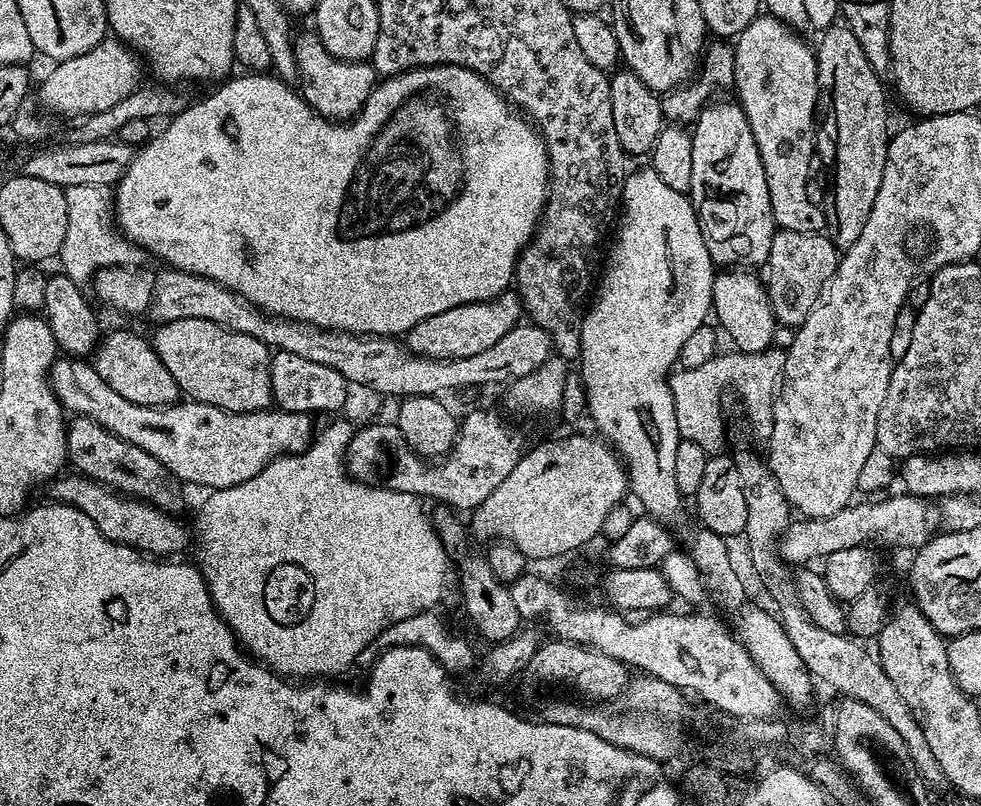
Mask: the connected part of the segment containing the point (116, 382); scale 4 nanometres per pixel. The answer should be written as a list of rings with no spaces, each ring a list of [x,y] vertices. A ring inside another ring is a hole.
[[[112,332],[105,340],[103,337],[94,352],[94,367],[98,374],[102,374],[102,382],[106,382],[110,390],[138,406],[166,408],[181,399],[181,390],[174,378],[170,378],[170,370],[162,366],[162,358],[158,358],[149,341],[145,337],[143,340],[136,332]]]

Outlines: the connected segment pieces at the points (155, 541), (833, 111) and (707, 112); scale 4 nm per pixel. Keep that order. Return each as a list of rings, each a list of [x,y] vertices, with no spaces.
[[[66,475],[51,481],[51,499],[55,503],[69,504],[82,510],[82,514],[86,514],[86,518],[90,518],[90,522],[94,522],[94,526],[98,526],[98,530],[102,530],[106,538],[130,546],[137,552],[145,553],[152,558],[172,558],[175,557],[172,556],[175,552],[182,551],[187,544],[189,547],[190,528],[179,520],[181,518],[179,515],[164,512],[160,508],[155,508],[153,504],[147,504],[144,500],[133,500],[131,496],[121,496],[120,493],[86,476]]]
[[[836,22],[821,31],[818,38],[820,45],[817,43],[814,48],[818,78],[815,155],[832,175],[826,203],[826,232],[837,249],[846,250],[858,242],[858,234],[862,234],[870,210],[874,210],[878,186],[882,186],[890,139],[888,100],[884,97],[881,73],[870,66],[866,54],[862,54],[862,42],[854,38],[847,26]]]
[[[709,103],[694,121],[690,199],[713,265],[764,266],[768,263],[770,242],[778,231],[776,219],[770,206],[770,190],[766,186],[766,170],[762,170],[758,142],[754,142],[750,122],[739,103],[731,103]]]

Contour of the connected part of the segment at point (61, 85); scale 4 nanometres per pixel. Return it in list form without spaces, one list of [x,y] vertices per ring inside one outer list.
[[[106,38],[94,46],[94,50],[86,50],[78,58],[61,60],[56,68],[40,84],[40,100],[52,112],[60,116],[79,118],[98,114],[102,110],[110,110],[122,102],[136,88],[141,87],[140,68],[142,60],[137,53],[122,40]]]

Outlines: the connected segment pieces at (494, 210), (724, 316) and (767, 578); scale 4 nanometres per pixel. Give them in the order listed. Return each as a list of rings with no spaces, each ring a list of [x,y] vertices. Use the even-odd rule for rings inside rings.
[[[435,64],[429,68],[411,68],[408,72],[399,72],[396,76],[381,79],[376,88],[366,98],[366,102],[360,107],[359,114],[347,122],[333,122],[325,116],[319,116],[309,106],[303,96],[291,83],[285,82],[275,74],[240,74],[225,79],[223,83],[209,94],[205,100],[189,103],[188,107],[178,115],[171,117],[168,124],[160,133],[158,131],[133,155],[130,166],[125,170],[124,176],[114,188],[114,224],[122,233],[125,240],[131,240],[145,253],[157,256],[164,260],[165,265],[179,270],[179,272],[193,272],[199,276],[210,278],[230,290],[234,290],[240,296],[246,297],[254,306],[271,316],[284,316],[287,320],[297,320],[303,324],[312,324],[316,328],[326,328],[333,332],[350,332],[354,336],[387,336],[389,338],[403,337],[415,324],[422,322],[422,318],[430,318],[430,314],[442,314],[446,310],[454,310],[454,306],[463,304],[483,304],[493,300],[501,292],[509,291],[514,280],[516,270],[516,257],[520,251],[528,246],[533,232],[544,211],[544,202],[548,194],[548,153],[544,151],[544,141],[541,140],[539,131],[515,107],[510,106],[488,81],[484,80],[474,70],[454,66],[453,64]]]
[[[724,270],[712,281],[712,312],[715,323],[722,329],[723,335],[733,340],[735,347],[742,352],[763,352],[771,349],[778,327],[778,321],[772,312],[772,304],[763,283],[752,276],[739,276],[739,271]]]
[[[740,448],[731,453],[734,466],[738,466],[738,478],[742,482],[742,494],[746,497],[746,526],[743,533],[748,536],[750,544],[751,561],[754,570],[765,584],[770,597],[778,602],[777,617],[780,625],[786,630],[790,642],[794,642],[794,650],[798,650],[798,658],[806,666],[806,670],[820,683],[837,692],[837,697],[864,702],[870,710],[876,710],[890,722],[890,727],[900,735],[906,746],[908,760],[914,764],[917,772],[930,784],[942,784],[945,779],[941,767],[935,761],[930,746],[927,745],[926,736],[917,720],[910,714],[906,702],[898,695],[898,690],[886,678],[879,659],[871,651],[863,648],[859,639],[848,634],[822,630],[814,621],[808,619],[796,598],[796,581],[789,565],[778,551],[778,537],[784,533],[790,523],[790,505],[788,499],[782,494],[774,474],[769,470],[767,463],[760,460],[748,448]]]

